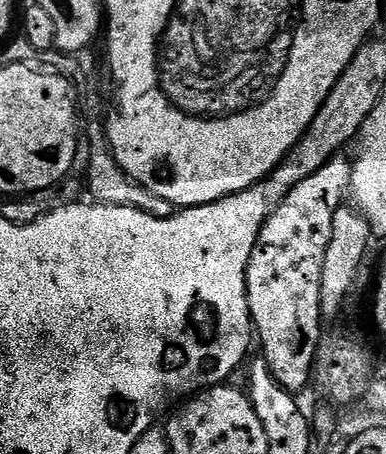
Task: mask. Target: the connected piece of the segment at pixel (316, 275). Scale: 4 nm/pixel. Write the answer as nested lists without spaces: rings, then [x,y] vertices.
[[[333,157],[329,164],[317,168],[313,176],[305,176],[305,180],[298,182],[285,196],[285,200],[277,204],[275,211],[265,220],[257,236],[257,244],[253,244],[253,256],[249,256],[247,265],[247,299],[257,346],[263,349],[260,350],[261,357],[268,364],[269,372],[277,384],[294,396],[312,381],[311,370],[315,367],[315,353],[318,352],[321,339],[321,268],[329,240],[333,236],[333,216],[337,208],[344,205],[345,195],[351,189],[353,162],[350,157],[343,157]]]

